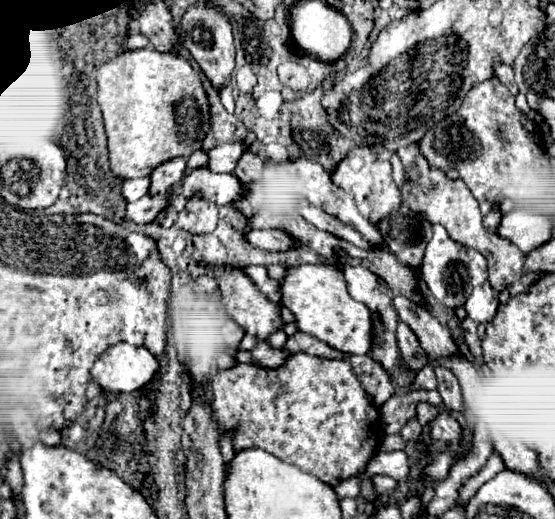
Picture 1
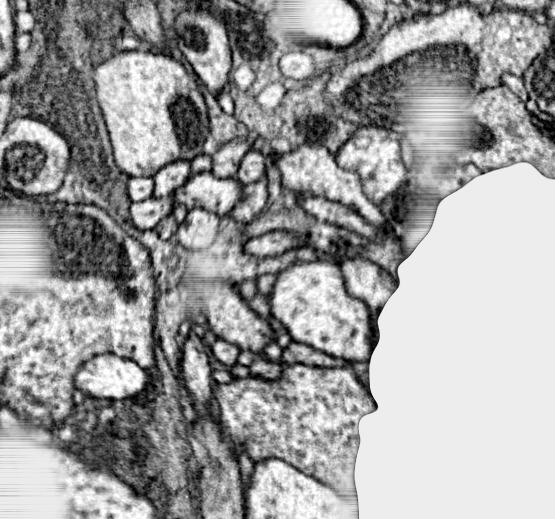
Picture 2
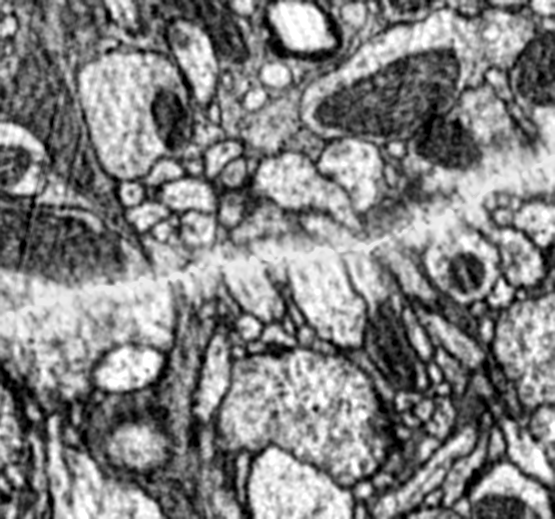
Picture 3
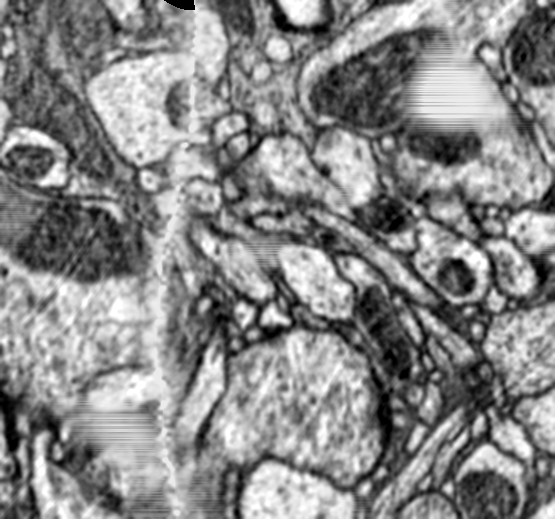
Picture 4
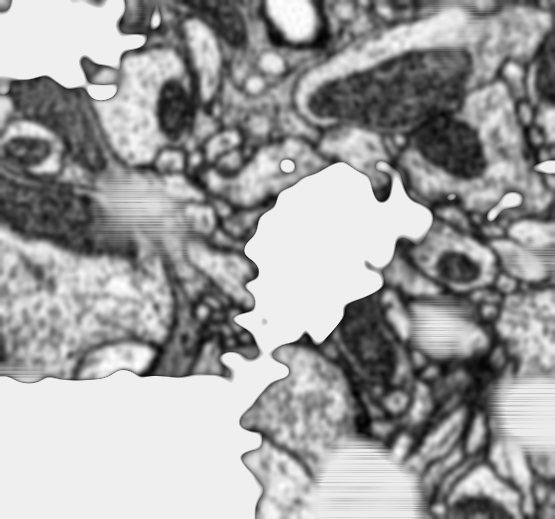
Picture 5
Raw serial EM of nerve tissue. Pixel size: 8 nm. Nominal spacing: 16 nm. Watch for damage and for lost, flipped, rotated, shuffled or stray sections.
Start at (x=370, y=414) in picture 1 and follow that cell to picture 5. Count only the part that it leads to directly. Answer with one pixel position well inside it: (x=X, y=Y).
(x=292, y=396)

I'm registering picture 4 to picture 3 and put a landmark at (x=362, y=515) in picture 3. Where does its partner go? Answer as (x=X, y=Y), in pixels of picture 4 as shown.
(x=363, y=513)

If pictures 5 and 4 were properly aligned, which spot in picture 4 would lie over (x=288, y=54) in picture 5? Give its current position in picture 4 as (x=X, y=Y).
(x=293, y=38)

